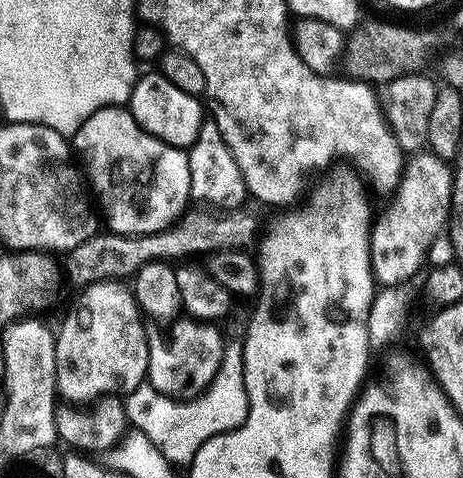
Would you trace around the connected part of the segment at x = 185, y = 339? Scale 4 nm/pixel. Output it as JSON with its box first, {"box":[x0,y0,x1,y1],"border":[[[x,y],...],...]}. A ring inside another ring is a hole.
{"box":[146,319,226,401],"border":[[[177,319],[171,322],[170,329],[172,331],[169,333],[168,338],[165,341],[156,341],[156,339],[149,340],[148,343],[148,376],[146,381],[153,385],[154,388],[161,392],[162,395],[172,397],[176,401],[190,401],[195,397],[200,396],[205,393],[211,385],[211,381],[215,377],[215,373],[218,371],[219,364],[222,363],[223,351],[225,347],[226,337],[219,333],[217,326],[215,324],[209,323],[207,321],[193,321],[191,319]]]}

